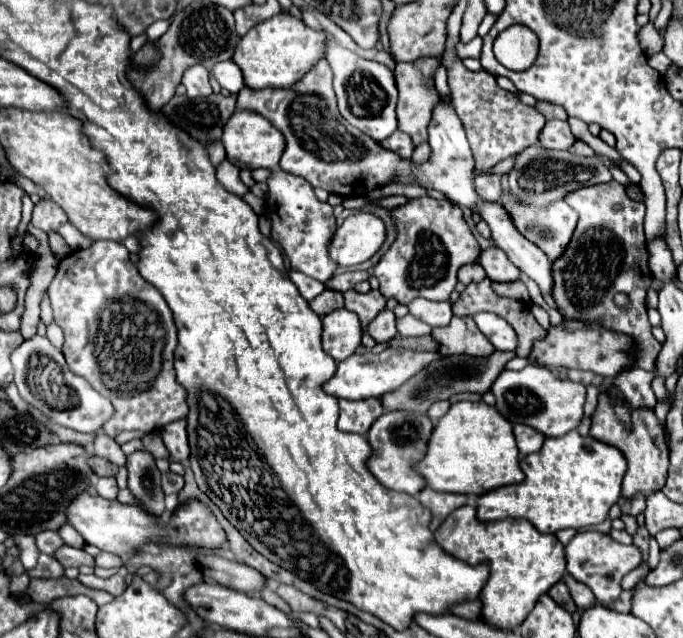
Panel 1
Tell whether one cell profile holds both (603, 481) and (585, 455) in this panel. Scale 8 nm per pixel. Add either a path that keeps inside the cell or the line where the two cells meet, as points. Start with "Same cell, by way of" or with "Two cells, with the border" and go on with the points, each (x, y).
Same cell, by way of (591, 469)

